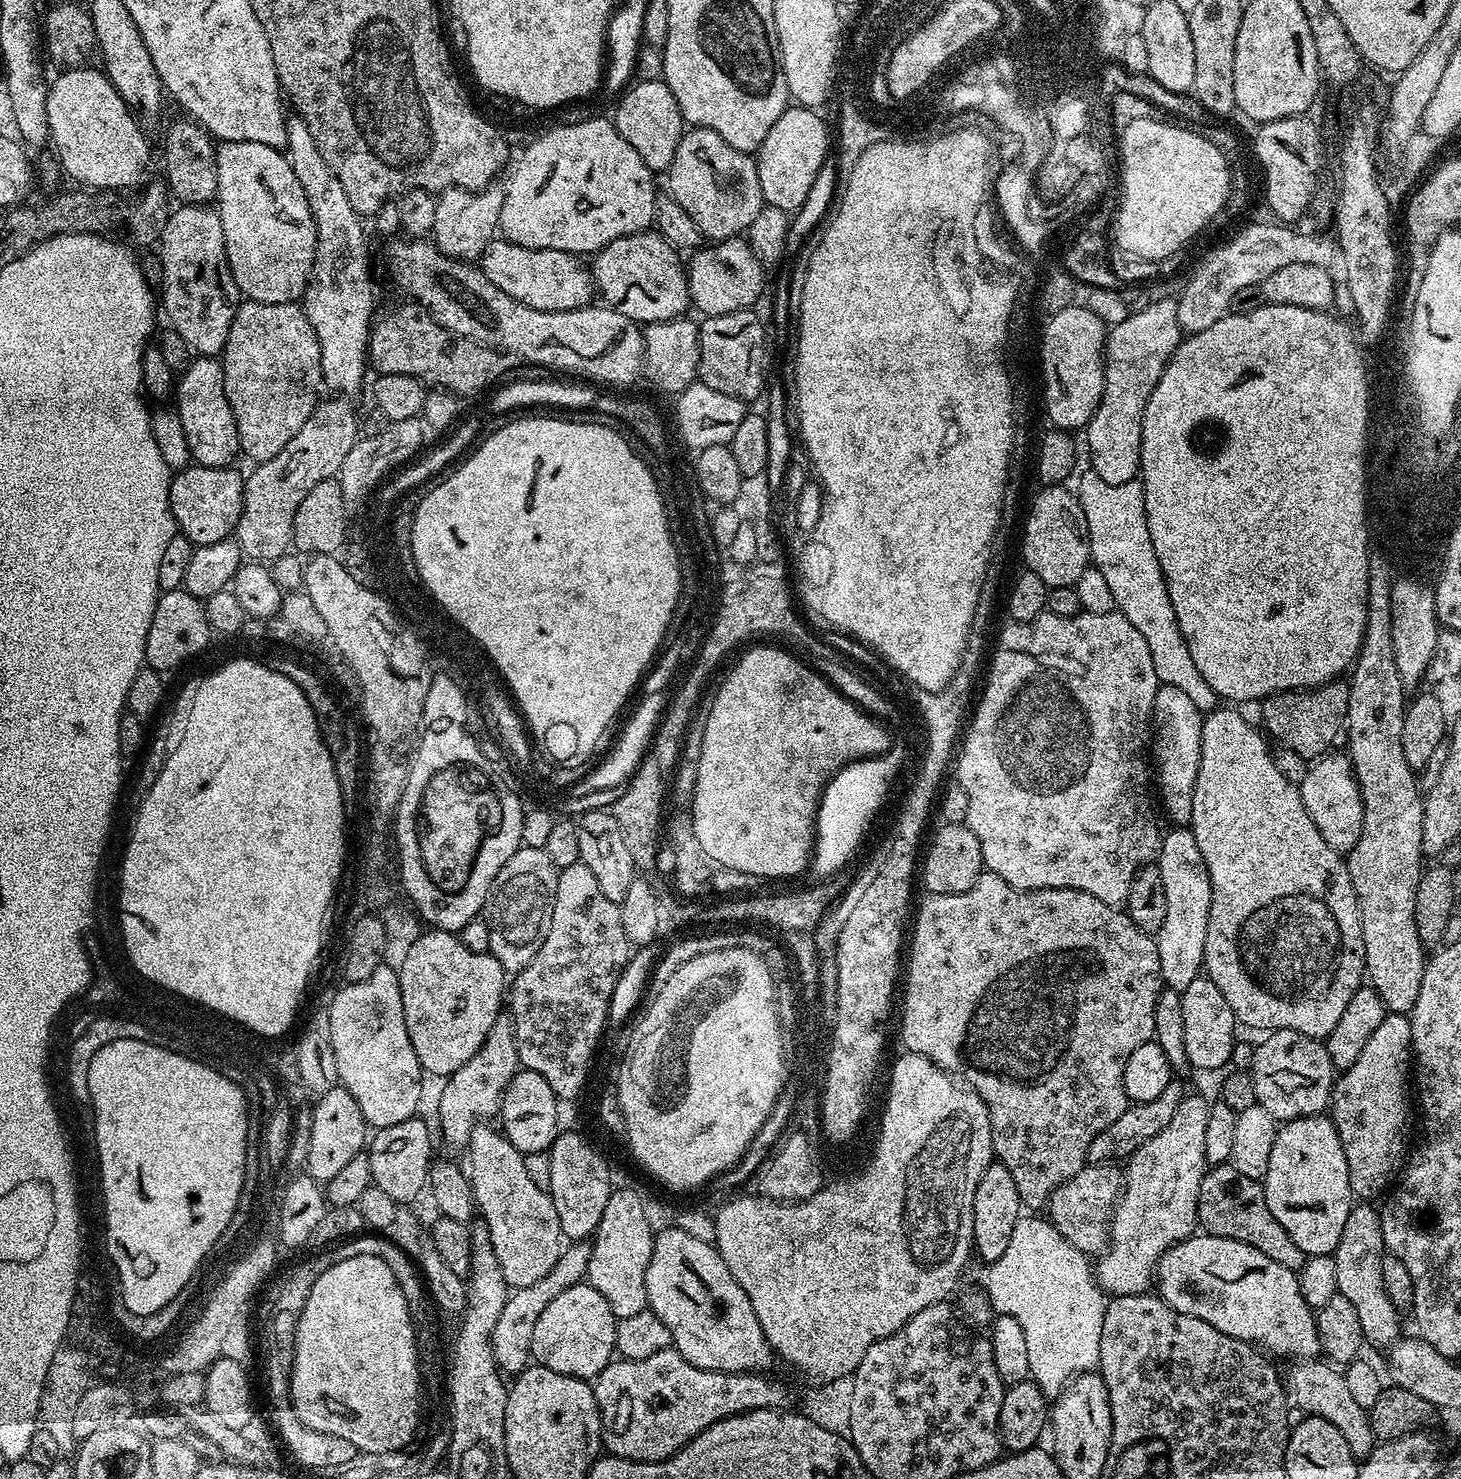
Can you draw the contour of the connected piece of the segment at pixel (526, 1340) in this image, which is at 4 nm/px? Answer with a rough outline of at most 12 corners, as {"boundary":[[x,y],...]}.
{"boundary":[[569,1243],[546,1278],[509,1295],[492,1331],[501,1373],[529,1367],[538,1314],[587,1277],[592,1245]]}

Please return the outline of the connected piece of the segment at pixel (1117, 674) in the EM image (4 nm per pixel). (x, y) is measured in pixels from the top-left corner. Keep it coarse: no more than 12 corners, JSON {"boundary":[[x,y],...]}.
{"boundary":[[1121,612],[1008,622],[955,779],[987,871],[1127,901],[1160,686]]}

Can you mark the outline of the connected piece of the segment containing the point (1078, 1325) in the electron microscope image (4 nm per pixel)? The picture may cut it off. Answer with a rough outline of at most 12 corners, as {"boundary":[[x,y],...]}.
{"boundary":[[1021,1215],[987,1265],[993,1313],[1026,1334],[1055,1398],[1100,1362],[1105,1293],[1089,1257]]}

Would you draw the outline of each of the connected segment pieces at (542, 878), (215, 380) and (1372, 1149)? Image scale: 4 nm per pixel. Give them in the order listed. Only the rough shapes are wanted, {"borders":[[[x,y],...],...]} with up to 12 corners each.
{"borders":[[[520,847],[484,900],[488,951],[505,973],[538,954],[558,869]],[[197,355],[175,381],[193,461],[241,455],[223,363]],[[1385,1015],[1335,1077],[1330,1119],[1352,1195],[1405,1163],[1411,1019]]]}

